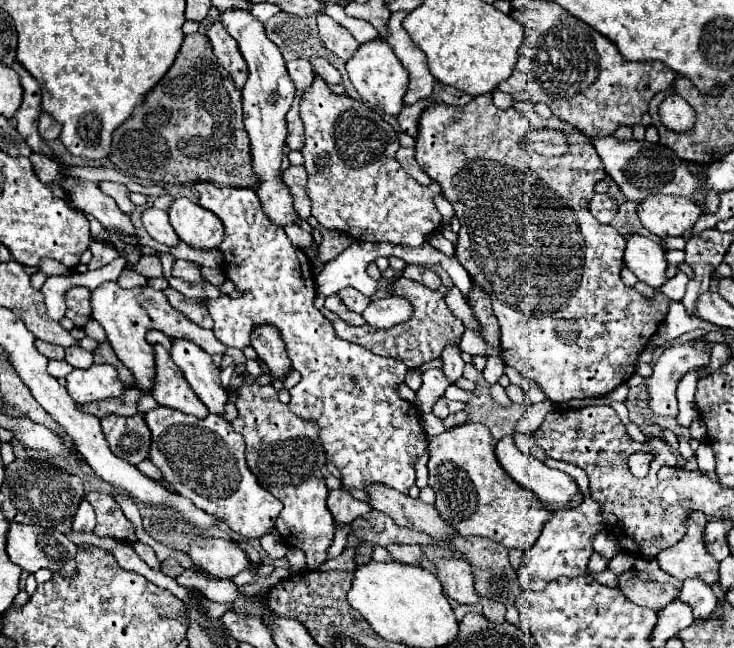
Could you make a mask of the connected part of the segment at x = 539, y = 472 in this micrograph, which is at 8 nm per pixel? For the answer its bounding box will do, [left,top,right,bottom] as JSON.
[495,436,579,510]

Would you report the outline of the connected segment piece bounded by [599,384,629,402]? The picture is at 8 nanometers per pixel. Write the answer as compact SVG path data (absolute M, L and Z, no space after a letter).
M621 384L615 392L611 392L609 396L603 396L603 398L599 398L599 400L601 400L601 402L603 402L603 400L605 400L605 402L613 402L613 400L625 402L627 396L629 396L629 386L627 386L627 384Z

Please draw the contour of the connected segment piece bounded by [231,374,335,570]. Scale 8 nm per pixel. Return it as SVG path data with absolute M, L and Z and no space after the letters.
M245 374L245 384L239 388L235 406L239 416L231 426L247 442L247 466L257 476L259 484L283 502L283 510L275 522L279 536L285 546L305 552L309 570L319 570L333 542L335 520L325 504L327 486L321 474L325 450L321 448L321 440L317 440L317 424L293 416L289 408L279 402L273 384L259 386L249 374Z

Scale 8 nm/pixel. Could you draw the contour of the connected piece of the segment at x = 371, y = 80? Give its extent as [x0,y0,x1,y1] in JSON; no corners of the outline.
[347,40,409,116]

